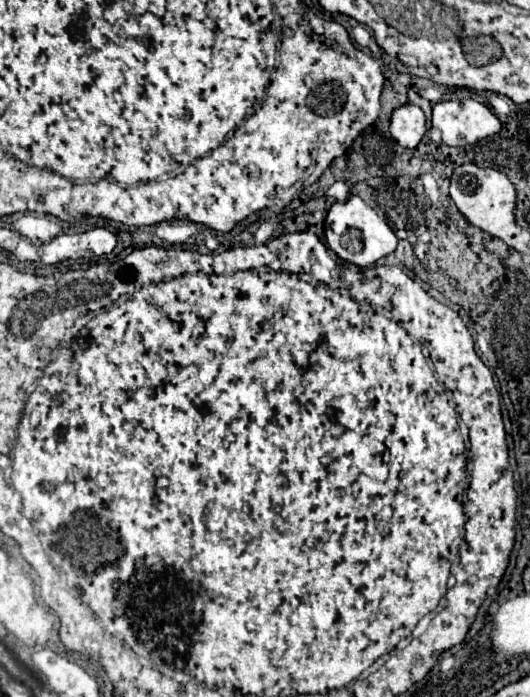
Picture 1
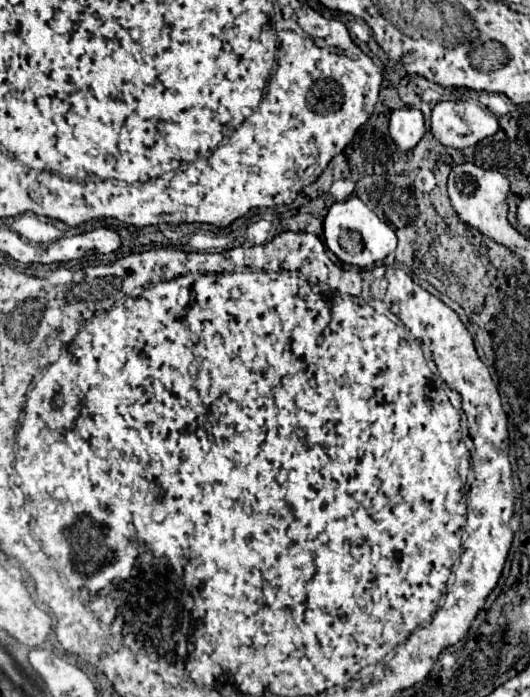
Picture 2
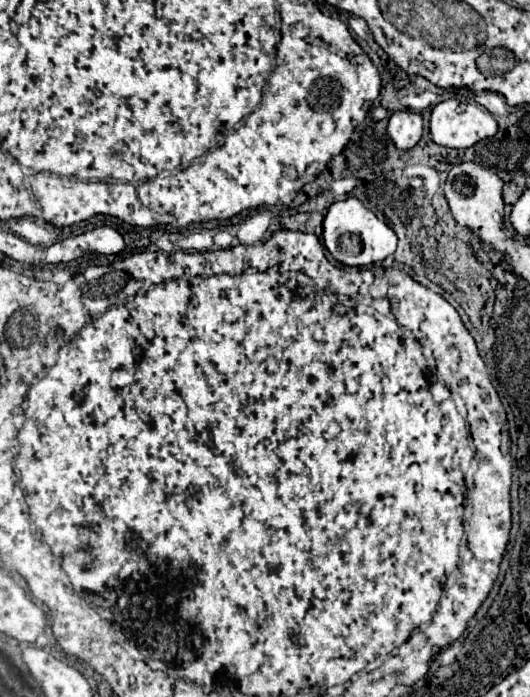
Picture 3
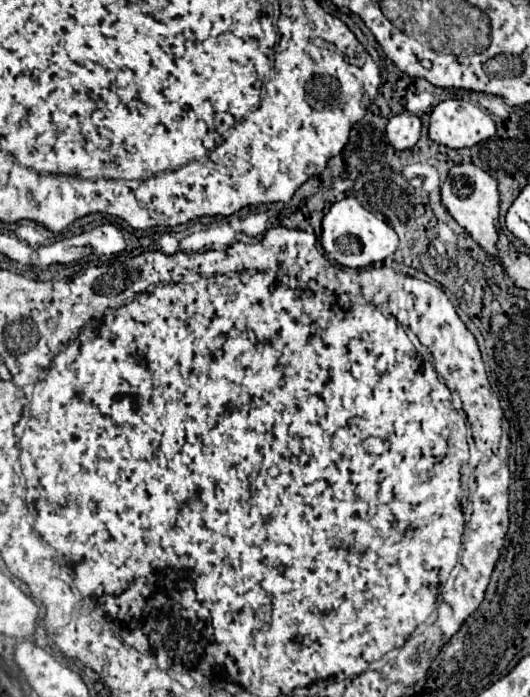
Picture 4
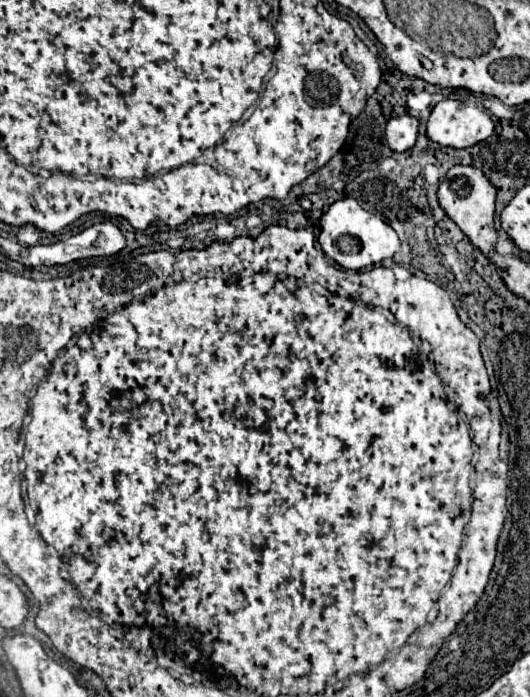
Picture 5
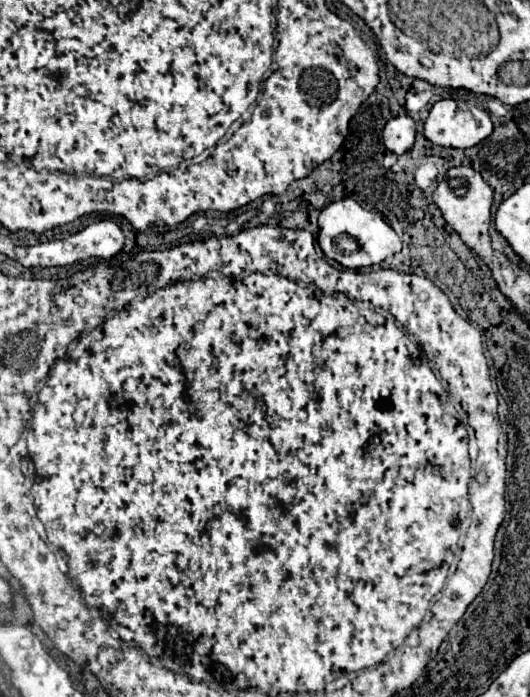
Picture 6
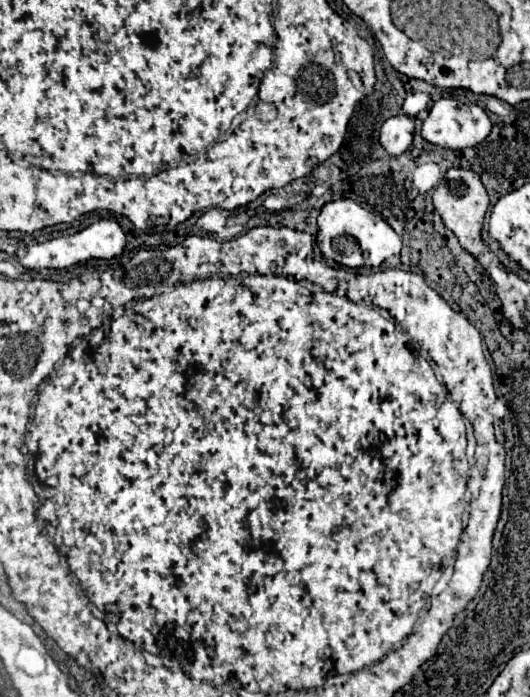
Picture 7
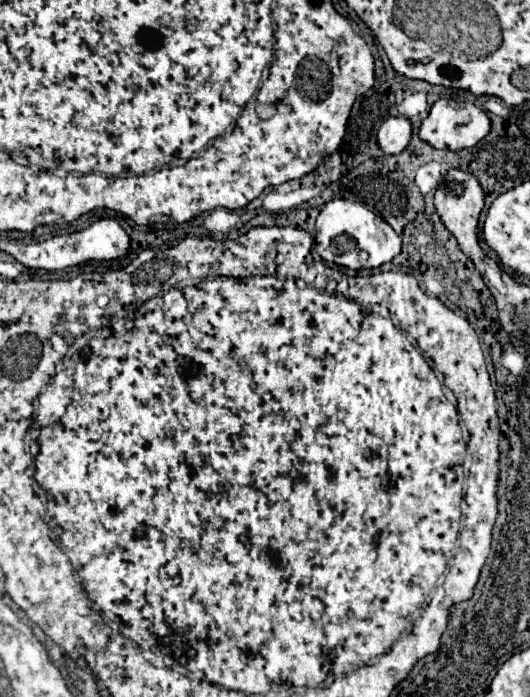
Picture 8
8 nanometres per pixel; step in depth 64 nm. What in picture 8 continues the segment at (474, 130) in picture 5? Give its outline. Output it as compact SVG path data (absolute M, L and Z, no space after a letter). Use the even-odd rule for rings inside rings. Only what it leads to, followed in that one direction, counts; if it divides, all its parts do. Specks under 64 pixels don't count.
M436 100L430 114L420 124L420 138L438 150L464 150L476 146L490 132L490 118L474 104L462 104L456 100Z

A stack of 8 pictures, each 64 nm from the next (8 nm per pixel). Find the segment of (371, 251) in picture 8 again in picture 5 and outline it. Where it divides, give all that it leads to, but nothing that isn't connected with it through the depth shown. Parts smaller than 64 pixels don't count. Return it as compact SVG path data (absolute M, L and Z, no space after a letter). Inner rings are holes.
M342 198L322 214L318 242L328 258L350 270L380 264L382 260L392 258L400 250L400 238L392 230L392 226L386 224L380 214L366 212L354 198Z

